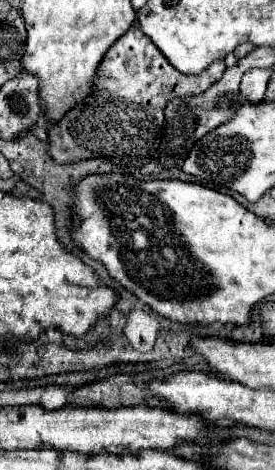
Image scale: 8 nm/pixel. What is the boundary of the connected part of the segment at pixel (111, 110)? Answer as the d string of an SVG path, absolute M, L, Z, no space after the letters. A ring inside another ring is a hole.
M133 25L105 53L93 95L79 101L59 121L47 121L49 155L59 163L103 157L117 165L121 173L133 173L153 159L151 143L163 127L163 109L177 95L197 95L221 79L223 61L211 63L199 75L179 73L153 45L153 41Z

